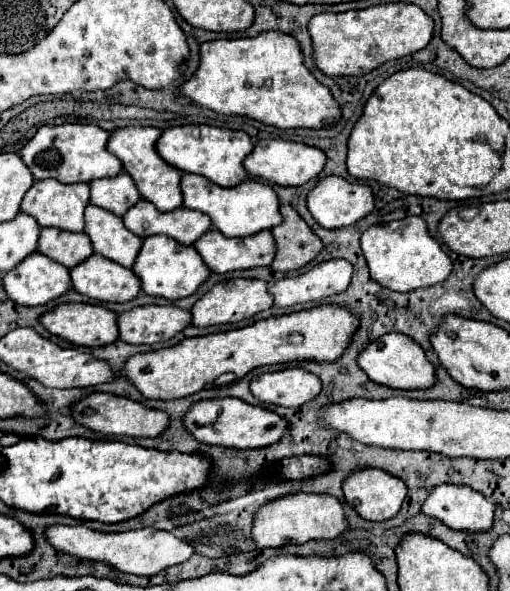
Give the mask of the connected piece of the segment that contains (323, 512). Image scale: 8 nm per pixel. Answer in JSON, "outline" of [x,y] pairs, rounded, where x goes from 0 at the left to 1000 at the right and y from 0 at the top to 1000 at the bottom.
{"outline":[[[584,834],[522,851],[498,878],[494,909],[502,922],[518,929],[518,926],[557,926],[573,919],[588,922],[616,912],[659,912],[678,895],[682,895],[682,882],[675,871],[675,858],[659,841]]]}

